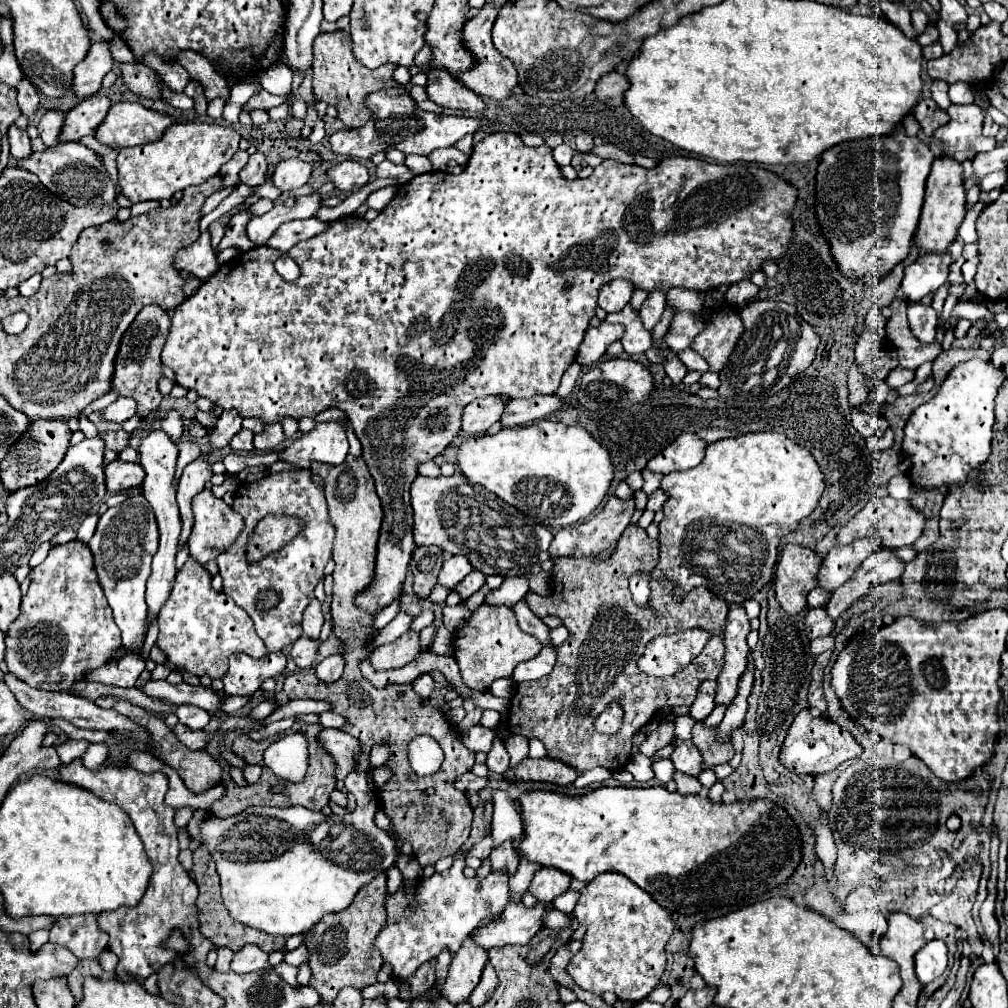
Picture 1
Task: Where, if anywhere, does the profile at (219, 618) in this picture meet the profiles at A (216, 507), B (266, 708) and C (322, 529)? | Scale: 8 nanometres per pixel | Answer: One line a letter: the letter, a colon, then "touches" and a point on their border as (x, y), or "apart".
A: touches (196, 561)
B: apart
C: touches (249, 617)

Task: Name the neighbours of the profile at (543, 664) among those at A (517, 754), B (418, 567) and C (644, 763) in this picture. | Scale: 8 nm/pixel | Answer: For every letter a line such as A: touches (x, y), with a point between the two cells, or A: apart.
A: apart
B: apart
C: apart

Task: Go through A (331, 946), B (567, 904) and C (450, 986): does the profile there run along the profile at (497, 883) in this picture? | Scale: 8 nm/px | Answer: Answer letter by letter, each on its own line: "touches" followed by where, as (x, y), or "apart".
A: touches (380, 930)
B: apart
C: touches (461, 944)

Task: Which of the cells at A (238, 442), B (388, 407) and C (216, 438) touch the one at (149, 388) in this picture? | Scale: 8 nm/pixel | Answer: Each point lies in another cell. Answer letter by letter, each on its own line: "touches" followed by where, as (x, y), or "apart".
A: apart
B: touches (165, 342)
C: apart

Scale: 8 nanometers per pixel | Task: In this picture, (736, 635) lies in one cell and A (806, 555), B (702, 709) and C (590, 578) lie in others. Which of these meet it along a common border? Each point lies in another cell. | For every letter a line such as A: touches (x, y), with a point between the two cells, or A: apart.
A: apart
B: touches (716, 692)
C: touches (723, 643)

